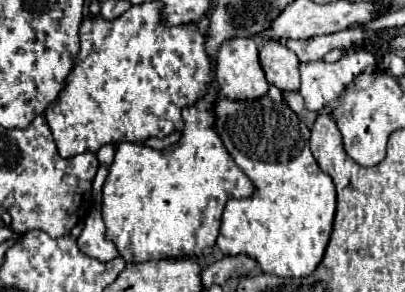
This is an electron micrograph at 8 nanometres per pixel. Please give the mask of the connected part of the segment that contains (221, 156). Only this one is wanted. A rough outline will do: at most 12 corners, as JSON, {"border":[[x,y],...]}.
{"border":[[212,82],[166,150],[122,142],[102,190],[126,262],[208,256],[252,182]]}

